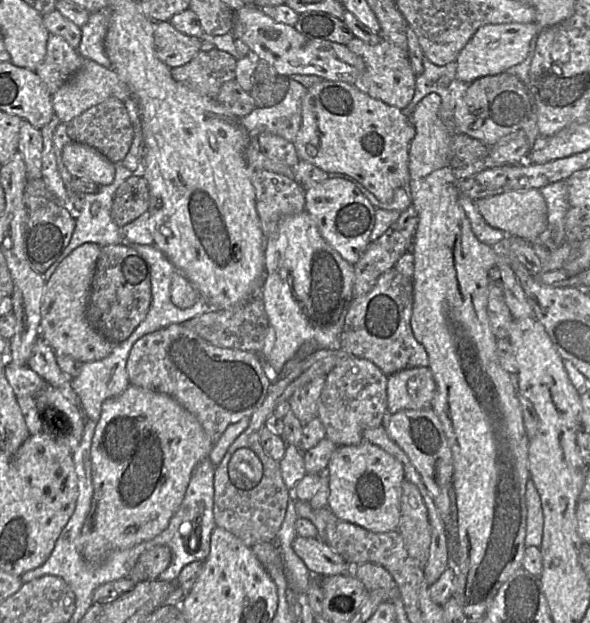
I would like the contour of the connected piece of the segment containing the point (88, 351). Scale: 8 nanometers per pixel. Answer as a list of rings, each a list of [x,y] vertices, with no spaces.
[[[92,242],[74,249],[46,282],[41,304],[41,339],[56,355],[70,356],[82,364],[104,359],[116,347],[115,343],[100,335],[87,318],[87,305],[100,252],[101,246]]]

